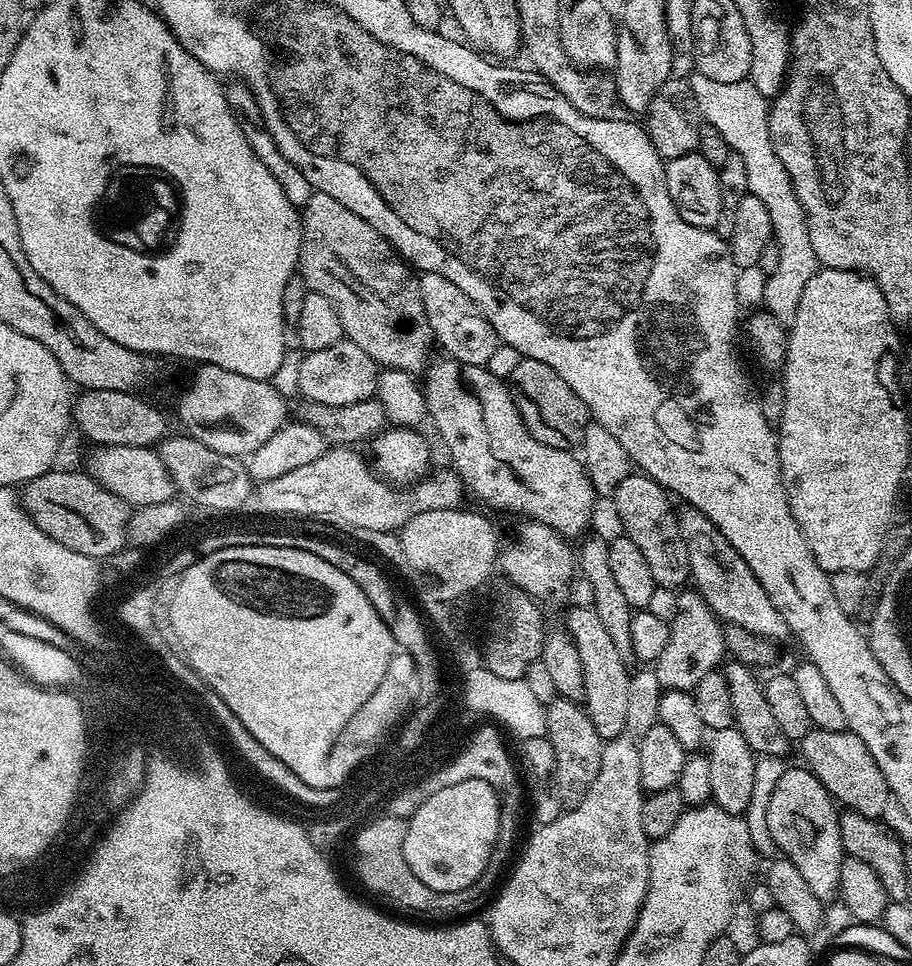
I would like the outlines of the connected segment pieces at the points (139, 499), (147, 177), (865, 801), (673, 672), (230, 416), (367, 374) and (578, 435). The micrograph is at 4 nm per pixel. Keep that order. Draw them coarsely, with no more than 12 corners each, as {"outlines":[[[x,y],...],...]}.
{"outlines":[[[96,446],[86,471],[129,506],[173,499],[159,451]],[[111,173],[102,228],[156,254],[175,240],[182,201],[170,174]],[[812,727],[803,763],[841,809],[877,818],[888,783],[858,734]],[[681,591],[654,665],[664,690],[691,692],[725,663],[724,628]],[[200,364],[183,431],[246,458],[289,419],[272,380]],[[346,338],[303,357],[305,401],[350,406],[376,395],[378,366]],[[546,362],[506,380],[531,436],[576,450],[588,408]]]}

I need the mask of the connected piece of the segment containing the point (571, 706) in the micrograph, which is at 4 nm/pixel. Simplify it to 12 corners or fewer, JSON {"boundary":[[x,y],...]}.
{"boundary":[[581,703],[546,705],[561,809],[594,786],[605,741]]}

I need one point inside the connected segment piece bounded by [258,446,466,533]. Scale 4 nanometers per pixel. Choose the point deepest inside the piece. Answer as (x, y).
(341, 487)

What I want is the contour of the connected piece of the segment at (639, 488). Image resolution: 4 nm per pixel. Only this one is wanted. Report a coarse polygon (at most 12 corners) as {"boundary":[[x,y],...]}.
{"boundary":[[631,474],[610,502],[657,586],[692,575],[664,487]]}

